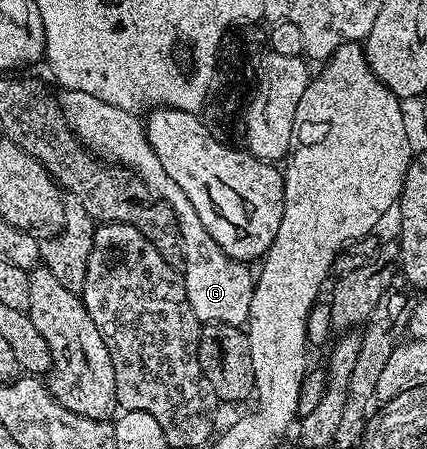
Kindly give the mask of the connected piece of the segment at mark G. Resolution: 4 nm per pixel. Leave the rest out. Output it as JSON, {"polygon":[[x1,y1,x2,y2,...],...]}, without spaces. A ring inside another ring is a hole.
{"polygon":[[63,88,61,92,57,94,58,106,62,109,70,130,78,136,78,142,95,157,107,163,117,163,123,169,133,169,138,178,156,196,163,197,178,216,178,226,182,232,182,250,186,260,186,294,199,322,207,325,245,326,250,318,255,274,249,264,230,257,222,250,220,243,216,243,216,239,208,235,208,227,200,223,200,215,196,215,196,207,188,203,188,195,184,195,184,191,180,191,180,187,172,183,160,159,156,159,156,153,152,151,152,145,146,138,143,118,137,112,112,107,112,103,104,103,104,99,96,99,96,95,87,95,85,91]]}

